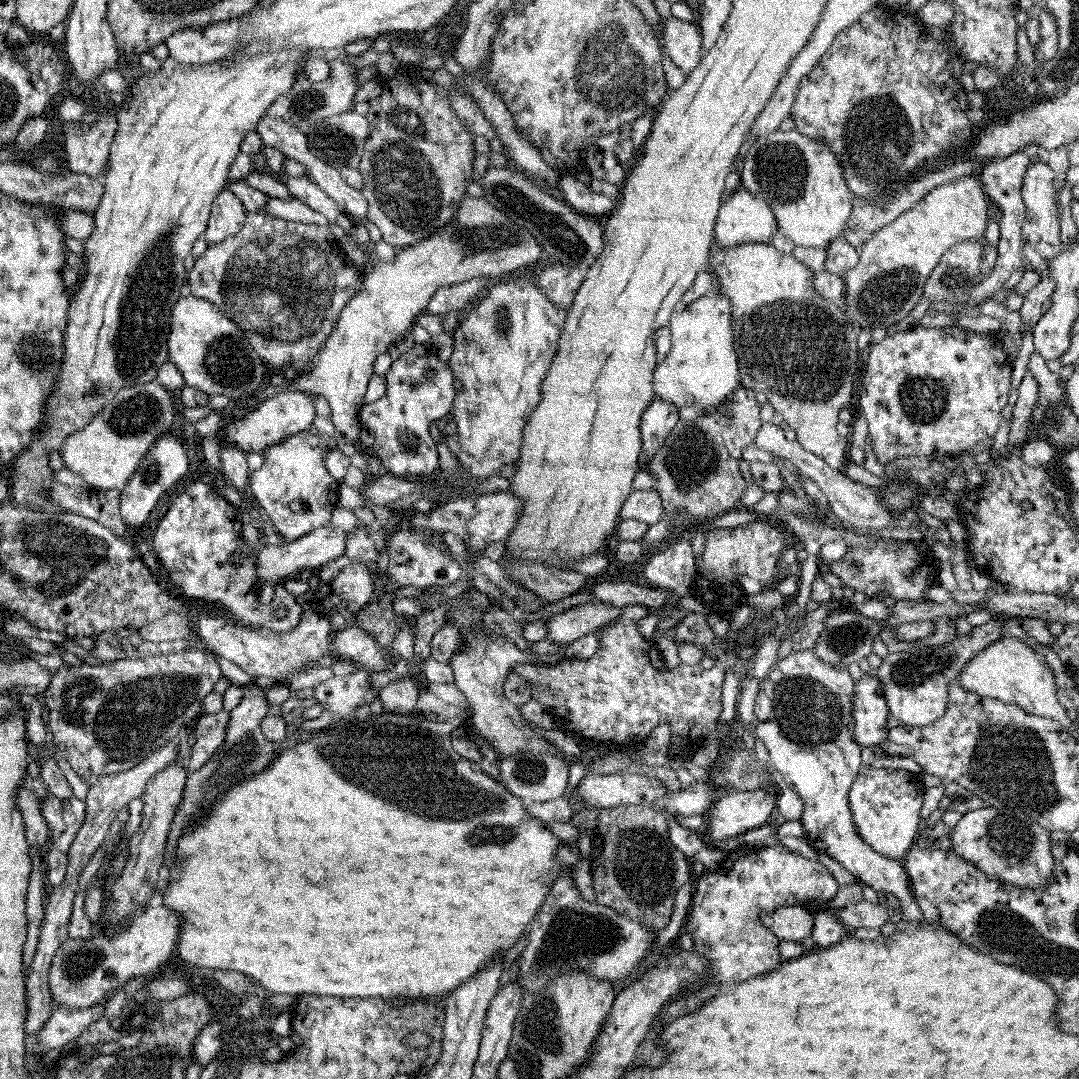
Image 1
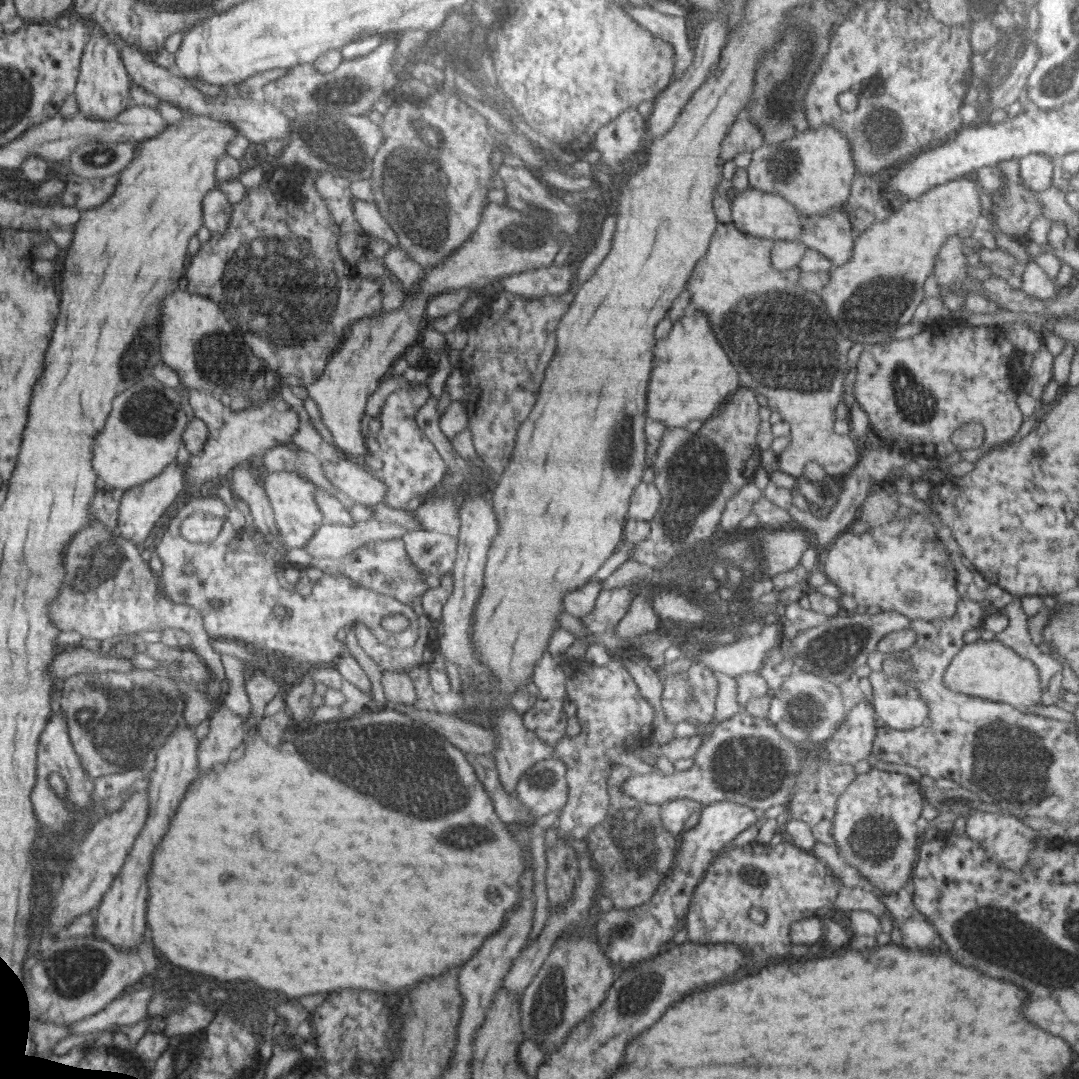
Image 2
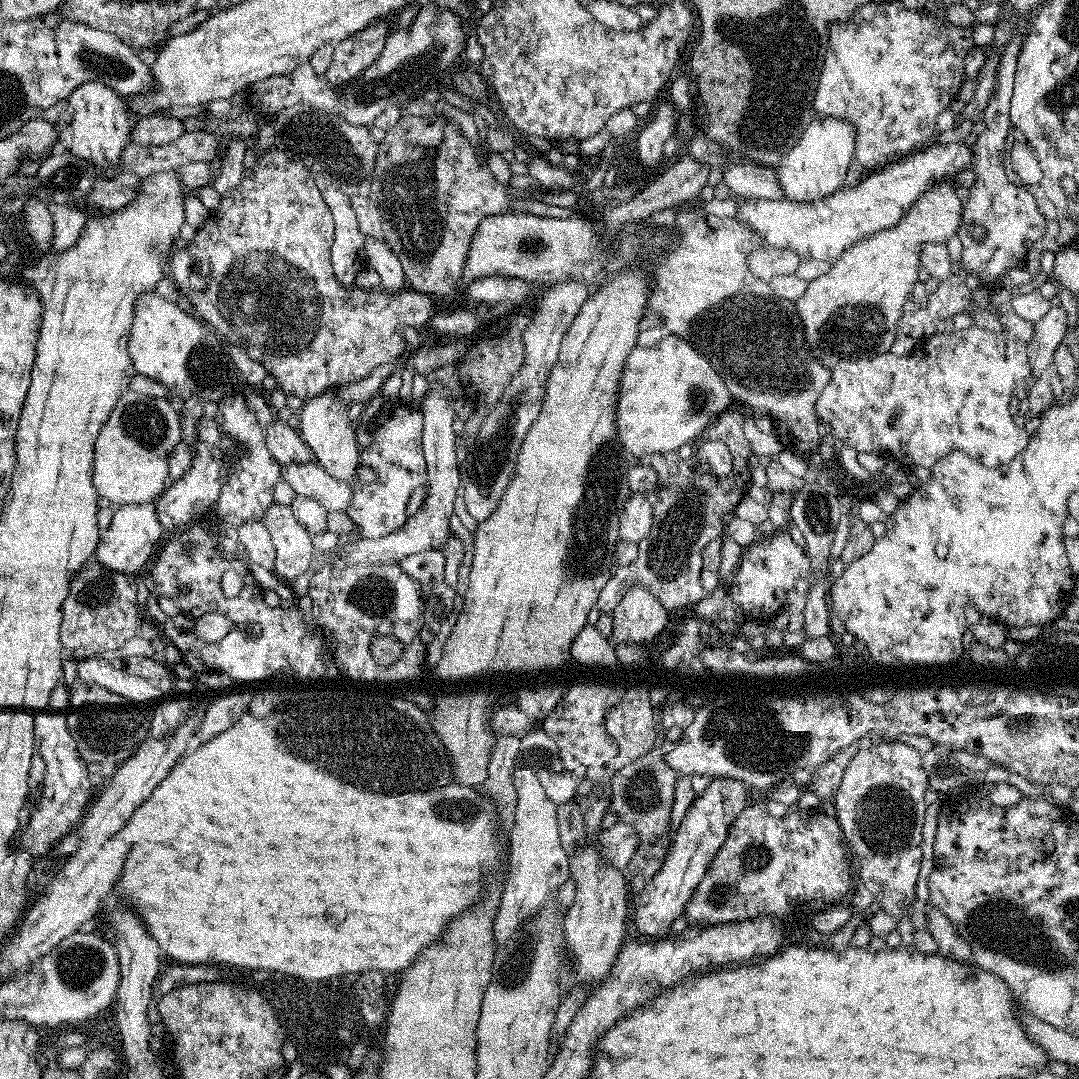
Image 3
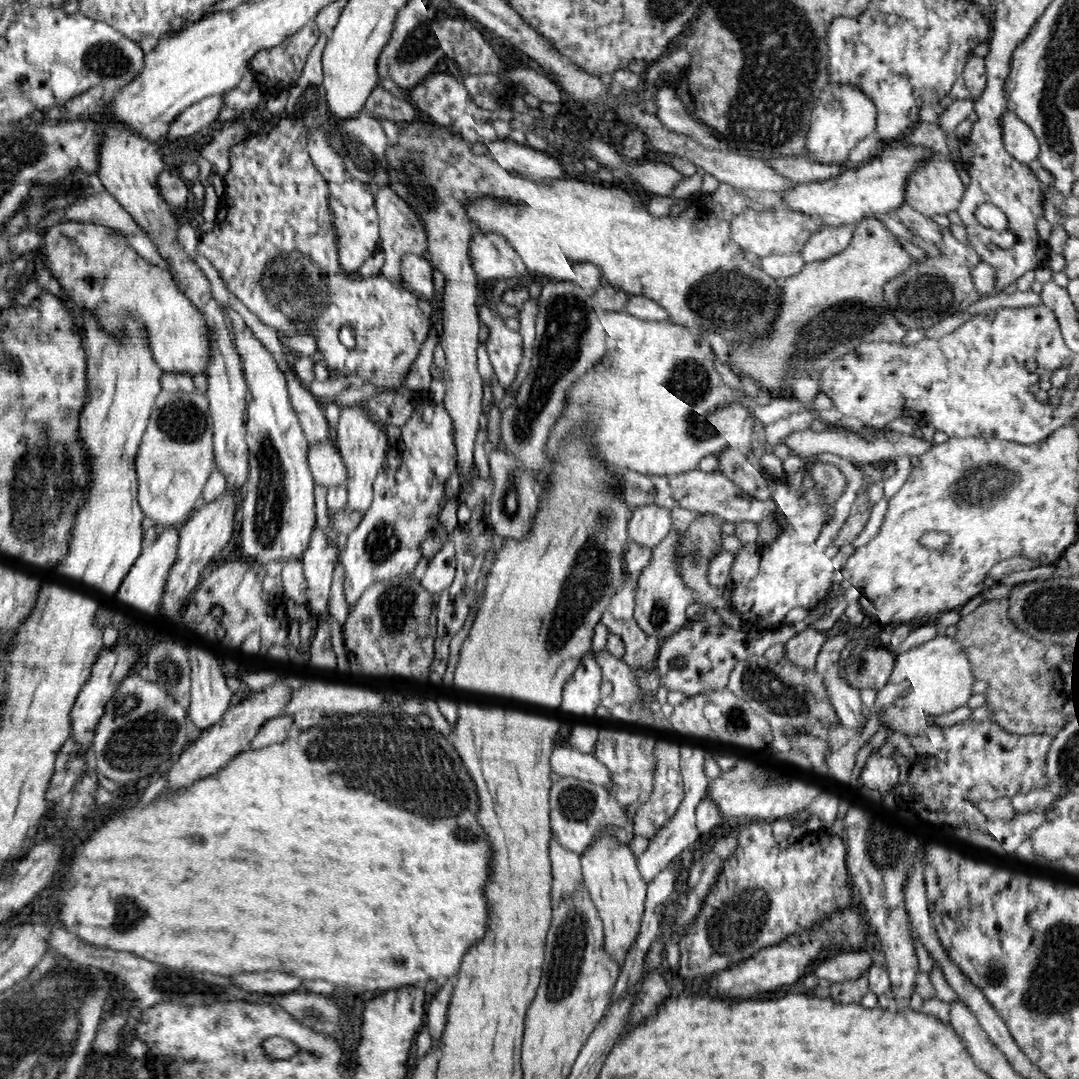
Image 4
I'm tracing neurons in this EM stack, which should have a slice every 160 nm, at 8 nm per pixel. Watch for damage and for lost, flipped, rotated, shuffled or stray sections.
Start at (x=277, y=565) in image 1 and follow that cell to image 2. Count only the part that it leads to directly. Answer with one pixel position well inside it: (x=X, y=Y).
(x=332, y=542)

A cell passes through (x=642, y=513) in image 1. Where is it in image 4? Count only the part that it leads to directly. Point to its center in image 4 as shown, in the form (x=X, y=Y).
(x=650, y=525)

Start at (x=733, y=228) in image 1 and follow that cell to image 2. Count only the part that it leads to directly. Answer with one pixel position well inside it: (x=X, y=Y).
(x=767, y=215)

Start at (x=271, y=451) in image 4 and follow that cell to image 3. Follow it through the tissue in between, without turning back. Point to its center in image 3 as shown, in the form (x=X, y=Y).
(x=251, y=487)

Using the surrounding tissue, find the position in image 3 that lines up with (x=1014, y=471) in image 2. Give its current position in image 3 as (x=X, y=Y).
(x=1003, y=490)

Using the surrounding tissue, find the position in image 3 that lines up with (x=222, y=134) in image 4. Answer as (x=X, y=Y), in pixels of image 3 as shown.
(x=212, y=145)

